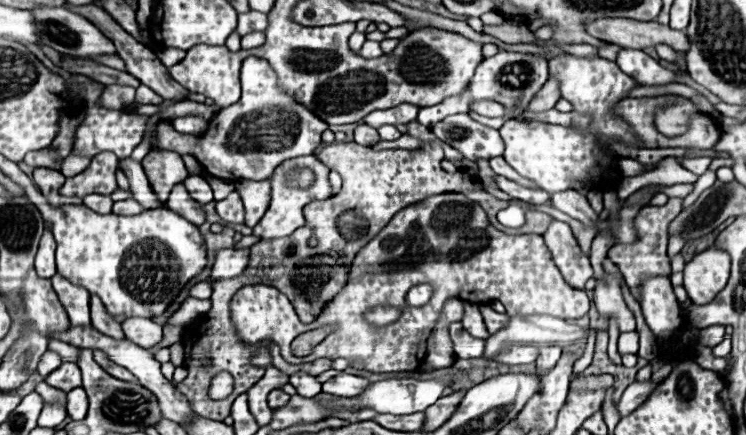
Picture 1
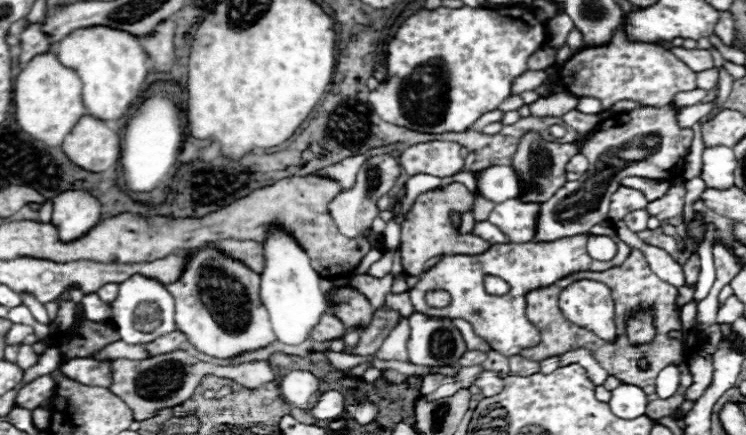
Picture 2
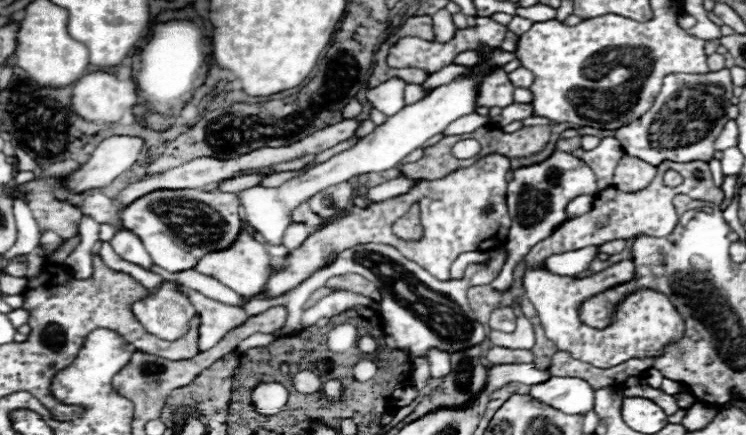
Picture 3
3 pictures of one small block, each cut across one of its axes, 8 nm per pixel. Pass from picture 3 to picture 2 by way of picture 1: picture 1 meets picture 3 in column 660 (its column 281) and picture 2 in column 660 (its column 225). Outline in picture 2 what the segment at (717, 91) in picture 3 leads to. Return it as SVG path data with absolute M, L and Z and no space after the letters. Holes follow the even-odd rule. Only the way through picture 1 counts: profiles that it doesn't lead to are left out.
M668 104L664 108L642 108L634 110L628 114L614 114L606 120L602 120L598 126L594 126L586 134L586 142L580 148L580 154L588 158L588 172L576 182L566 182L550 200L542 202L540 206L540 220L538 220L538 232L534 240L556 240L564 236L574 236L574 234L584 234L592 226L604 222L608 218L608 206L610 206L610 196L618 190L620 180L626 176L640 176L640 178L650 178L650 180L670 180L684 170L686 156L690 152L692 144L692 130L682 130L678 128L676 114L678 106Z

